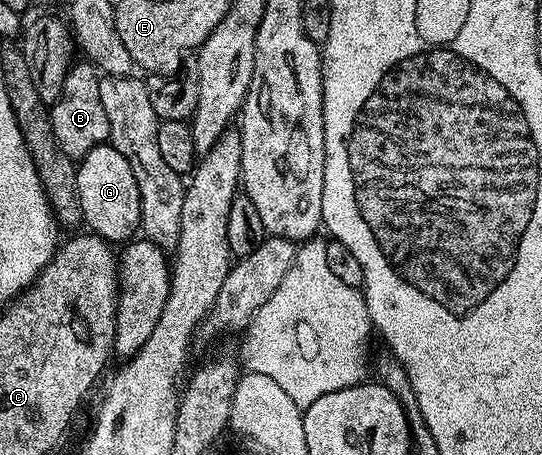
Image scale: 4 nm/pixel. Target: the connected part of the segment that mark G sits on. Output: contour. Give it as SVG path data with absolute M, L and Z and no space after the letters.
M111 144L91 148L91 152L80 159L77 166L77 198L81 202L84 225L106 242L124 243L136 235L133 233L138 233L141 224L139 184L135 184L135 172L131 172L131 164L127 164L123 152Z

